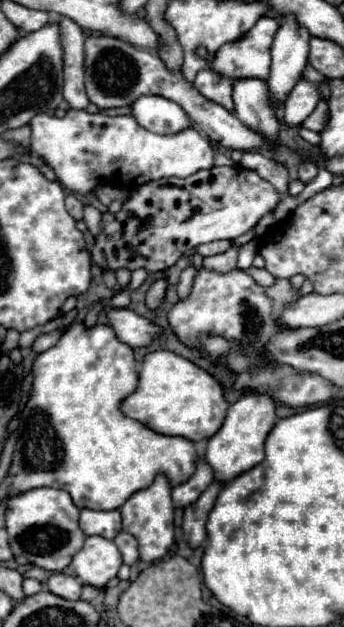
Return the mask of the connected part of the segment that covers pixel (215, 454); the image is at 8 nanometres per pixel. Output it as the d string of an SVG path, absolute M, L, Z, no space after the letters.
M244 393L234 405L230 405L228 415L220 431L208 439L206 461L214 469L216 479L228 483L232 477L252 469L254 465L264 461L264 441L268 431L272 431L276 423L276 403L270 395L264 393Z

